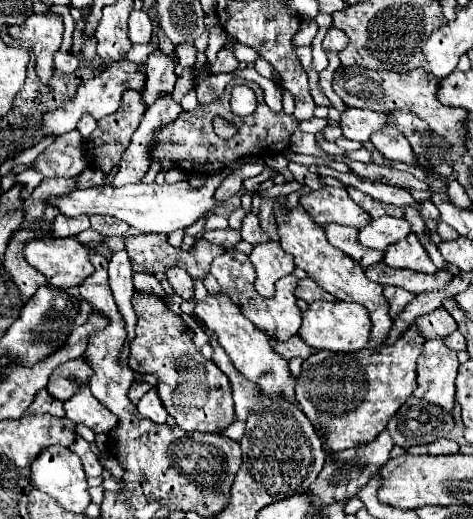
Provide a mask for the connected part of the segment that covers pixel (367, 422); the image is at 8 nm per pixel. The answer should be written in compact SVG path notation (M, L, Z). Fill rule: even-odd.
M414 325L390 347L362 349L358 353L318 351L302 363L296 397L302 411L316 429L326 431L330 449L340 451L374 441L396 409L416 389L416 359L424 345L422 333Z

